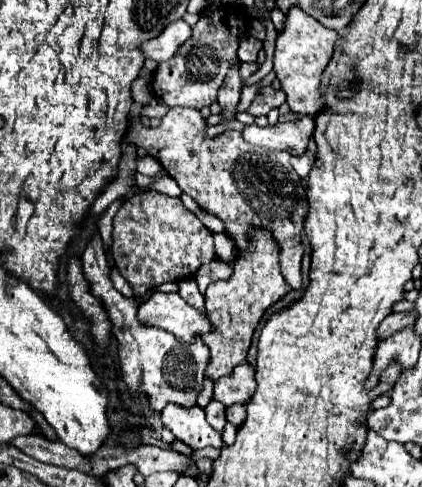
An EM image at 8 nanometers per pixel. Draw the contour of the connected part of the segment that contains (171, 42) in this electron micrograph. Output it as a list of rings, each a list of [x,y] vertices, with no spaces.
[[[179,19],[169,23],[161,35],[157,35],[155,39],[149,39],[141,45],[141,53],[145,57],[155,57],[155,61],[167,61],[175,55],[175,51],[181,47],[181,43],[185,43],[191,37],[189,33],[189,25]]]

